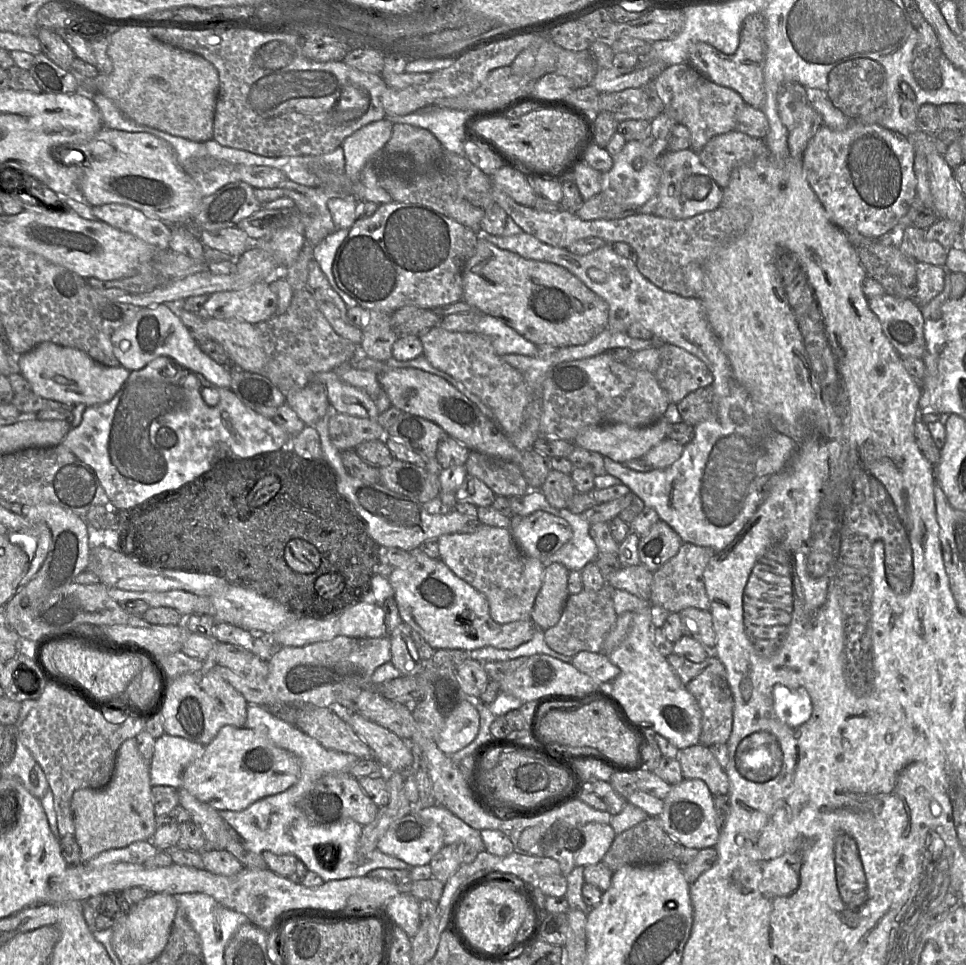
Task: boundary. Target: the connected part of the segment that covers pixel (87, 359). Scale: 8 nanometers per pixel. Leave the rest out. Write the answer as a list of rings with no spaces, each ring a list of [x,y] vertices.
[[[43,342],[21,355],[19,363],[21,374],[28,380],[36,395],[71,405],[83,403],[87,407],[101,405],[113,399],[131,372],[123,366],[105,366],[84,351],[52,342]]]

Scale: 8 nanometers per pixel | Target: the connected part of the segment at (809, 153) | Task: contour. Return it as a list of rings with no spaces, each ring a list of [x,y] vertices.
[[[853,122],[844,130],[822,125],[803,153],[803,171],[836,225],[845,232],[879,238],[906,215],[917,195],[915,155],[905,135],[877,124]]]

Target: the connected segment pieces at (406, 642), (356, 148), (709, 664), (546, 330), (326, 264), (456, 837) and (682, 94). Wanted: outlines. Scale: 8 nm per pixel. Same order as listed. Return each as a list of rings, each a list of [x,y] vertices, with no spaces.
[[[403,621],[388,634],[391,642],[390,662],[402,676],[415,676],[423,668],[415,643],[410,636],[410,628]]]
[[[389,119],[372,122],[343,141],[345,173],[351,180],[360,180],[360,173],[367,162],[390,140],[392,126]]]
[[[674,653],[667,657],[667,661],[700,707],[702,728],[699,744],[709,748],[716,744],[727,743],[732,730],[734,699],[723,663],[712,653],[701,663],[691,662]]]
[[[478,237],[475,251],[464,266],[462,286],[463,301],[475,311],[502,320],[536,346],[562,348],[584,345],[607,329],[607,303],[567,269],[553,263],[522,258],[484,238]]]
[[[342,229],[328,235],[314,247],[314,260],[317,261],[321,271],[326,276],[330,287],[339,295],[347,308],[358,306],[357,302],[338,287],[334,274],[333,262],[338,248],[346,239],[349,229]]]
[[[441,805],[422,808],[418,814],[424,820],[431,820],[444,831],[444,844],[467,843],[477,851],[485,851],[480,831],[470,827],[463,820]]]
[[[687,62],[667,66],[664,71],[652,81],[655,84],[658,96],[663,102],[663,111],[665,111],[676,124],[682,124],[690,131],[690,149],[696,153],[713,137],[735,130],[737,115],[746,104],[735,90],[712,82]]]

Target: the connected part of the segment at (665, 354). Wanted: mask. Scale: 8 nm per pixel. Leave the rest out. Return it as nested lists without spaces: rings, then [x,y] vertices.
[[[672,344],[659,348],[660,364],[654,372],[670,403],[678,404],[691,392],[711,386],[713,376],[699,358]]]

